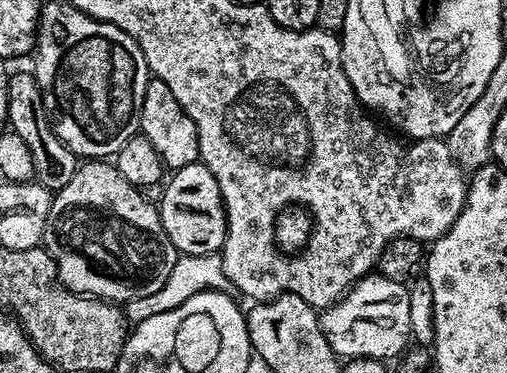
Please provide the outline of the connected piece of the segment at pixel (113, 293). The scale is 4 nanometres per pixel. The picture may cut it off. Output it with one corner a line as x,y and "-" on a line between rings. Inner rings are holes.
92,158
81,163
76,169
74,178
62,186
52,197
50,214
48,215
48,225
44,231
43,247
50,254
52,263
56,265
56,274
61,284
69,288
72,292
78,292
81,296
91,296
97,300
107,300
109,302
127,302
134,298
146,298
146,294
154,294
157,290
162,290
166,286
166,278
170,278
170,270
174,270
174,262
177,258
176,247
166,238
166,230
160,221
160,210
155,203
147,200
145,193
139,188
135,188
122,174
118,174
115,163
105,162
100,158

